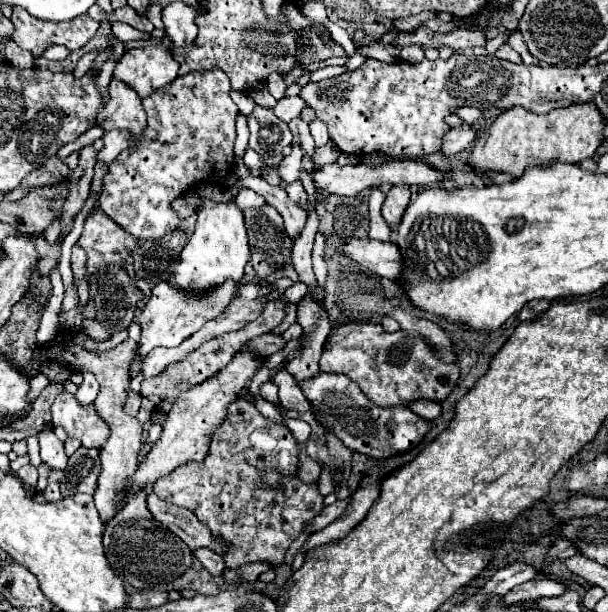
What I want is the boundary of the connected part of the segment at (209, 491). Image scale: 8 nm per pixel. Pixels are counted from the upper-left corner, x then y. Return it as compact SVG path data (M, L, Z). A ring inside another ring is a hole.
M237 400L229 406L229 416L221 424L221 428L211 438L211 446L207 458L201 462L187 462L177 468L169 476L163 476L155 482L153 490L159 498L173 502L181 508L191 510L211 532L227 542L231 542L231 550L223 556L227 568L251 564L251 562L267 562L273 568L283 564L285 552L291 542L303 532L303 528L323 510L323 496L317 492L317 484L303 484L297 476L299 458L297 458L297 442L291 436L289 428L265 418L249 400ZM265 468L273 468L283 476L283 488L261 488L259 472Z

